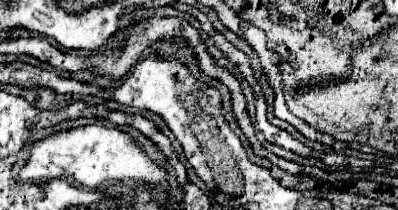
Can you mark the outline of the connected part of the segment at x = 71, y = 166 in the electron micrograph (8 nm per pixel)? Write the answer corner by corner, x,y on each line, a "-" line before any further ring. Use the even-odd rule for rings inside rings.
81,125
75,129
55,131
39,141
29,143
29,159
19,171
21,181
43,183
49,179
75,179
87,189
103,189
107,185
115,185
117,181
143,181
149,187
167,187
169,175
167,169
155,163
141,147
141,143
125,131
105,125

